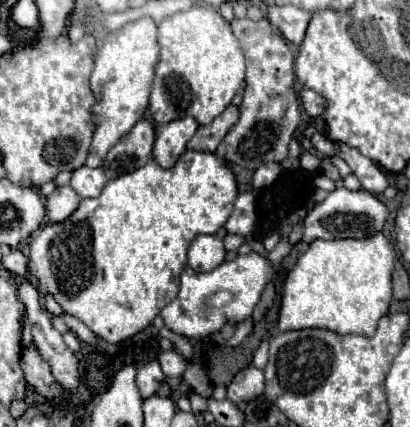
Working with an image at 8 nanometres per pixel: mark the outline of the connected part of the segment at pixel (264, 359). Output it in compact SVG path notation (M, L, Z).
M262 340L262 344L260 344L260 348L256 350L253 357L252 364L256 368L264 368L268 362L269 358L269 342L268 340Z

